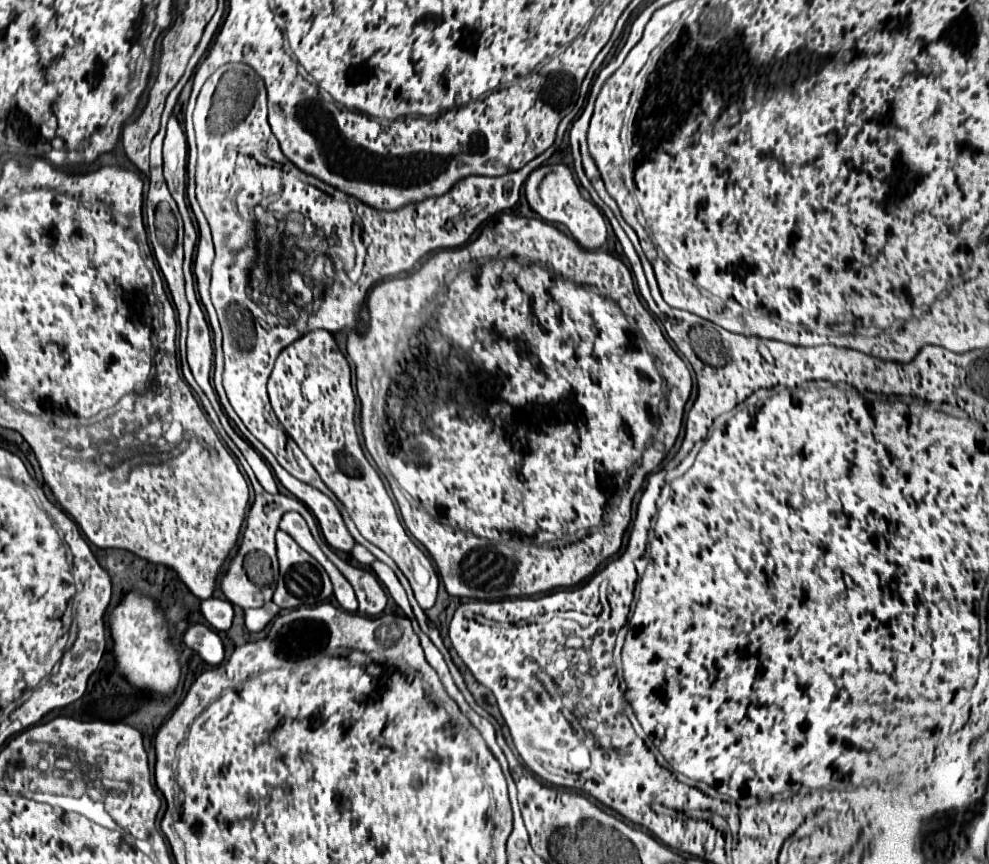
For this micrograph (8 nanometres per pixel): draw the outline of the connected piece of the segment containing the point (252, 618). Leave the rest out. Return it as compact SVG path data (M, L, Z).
M273 601L267 603L267 605L261 607L261 609L247 609L247 611L245 611L245 625L247 625L249 631L259 633L259 631L263 631L263 629L267 627L267 623L271 623L279 613L281 613L281 609L279 609Z

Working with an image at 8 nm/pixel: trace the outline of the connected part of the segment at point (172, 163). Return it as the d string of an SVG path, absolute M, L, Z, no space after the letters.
M175 117L169 119L167 123L167 135L165 135L165 143L163 143L163 171L165 171L165 181L167 187L175 199L175 203L179 205L179 213L185 225L185 263L183 263L183 271L185 271L185 281L187 281L187 299L189 303L199 303L201 295L197 295L197 273L193 271L193 259L197 257L197 243L201 243L201 227L197 227L197 215L193 215L193 207L189 207L189 195L185 195L185 191L195 191L195 157L193 151L189 147L187 135L181 129L179 121Z

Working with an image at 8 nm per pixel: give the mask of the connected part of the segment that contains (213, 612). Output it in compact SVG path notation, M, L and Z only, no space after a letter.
M215 597L205 599L205 601L201 601L201 611L215 631L227 631L231 627L233 605L229 601L215 599Z

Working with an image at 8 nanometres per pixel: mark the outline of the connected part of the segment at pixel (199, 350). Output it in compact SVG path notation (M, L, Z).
M203 325L203 327L189 329L187 361L197 385L203 389L209 401L215 401L215 397L221 397L213 381L215 377L211 377L211 373L215 371L215 359L217 359L215 347L217 347L217 335L213 335L213 327Z

